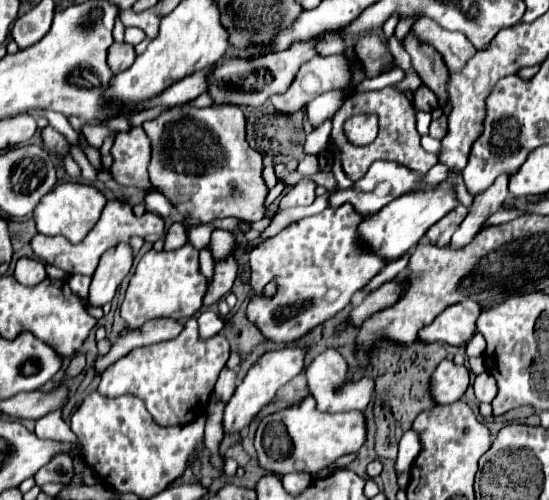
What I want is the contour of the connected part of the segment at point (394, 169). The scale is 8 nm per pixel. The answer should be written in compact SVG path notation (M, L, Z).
M377 160L371 164L369 172L357 180L351 188L347 190L339 190L335 192L331 198L329 198L329 204L333 206L339 206L343 202L351 202L353 208L359 212L359 214L373 214L375 210L381 210L381 206L389 204L393 198L399 198L403 194L409 194L409 192L419 192L419 190L429 190L429 188L437 188L435 186L425 186L423 184L425 176L415 172L415 170L409 170L407 166L399 164L399 162L389 162L389 160Z

